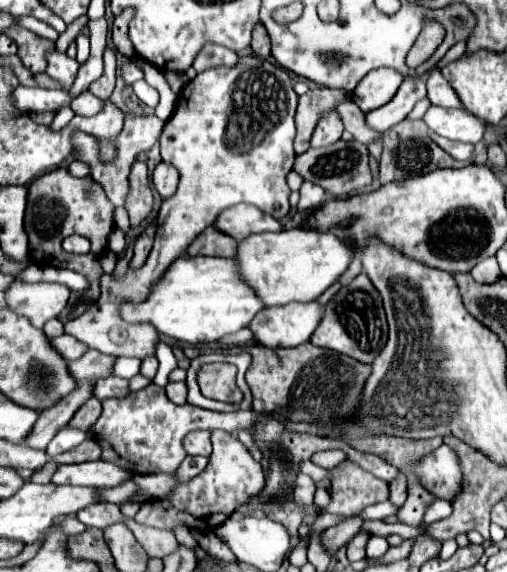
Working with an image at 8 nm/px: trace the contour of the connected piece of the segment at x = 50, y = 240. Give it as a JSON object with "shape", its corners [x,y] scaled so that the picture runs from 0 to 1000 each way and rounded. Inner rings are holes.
{"shape":[[[120,290],[69,311],[57,322],[49,371],[49,399],[57,406],[57,448],[73,462],[101,462],[116,469],[132,465],[164,479],[179,500],[179,510],[164,514],[164,524],[191,524],[195,517],[195,483],[203,472],[191,458],[191,448],[211,437],[211,409],[223,395],[223,357],[179,308],[148,311],[136,304],[132,294]],[[140,409],[160,409],[176,416],[179,441],[172,448],[140,448],[120,434],[120,420]]]}

